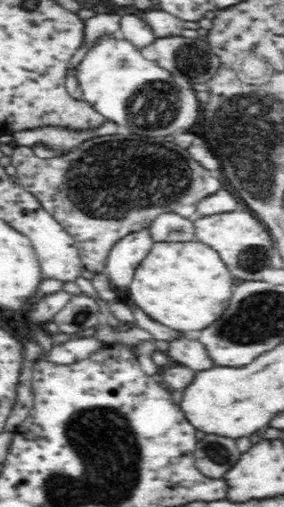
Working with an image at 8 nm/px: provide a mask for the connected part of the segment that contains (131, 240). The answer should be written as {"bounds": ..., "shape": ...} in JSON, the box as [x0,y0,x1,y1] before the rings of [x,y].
{"bounds":[107,228,154,291],"shape":[[[148,228],[127,234],[114,245],[107,262],[107,276],[117,291],[126,291],[130,286],[138,264],[148,256],[154,243]]]}

